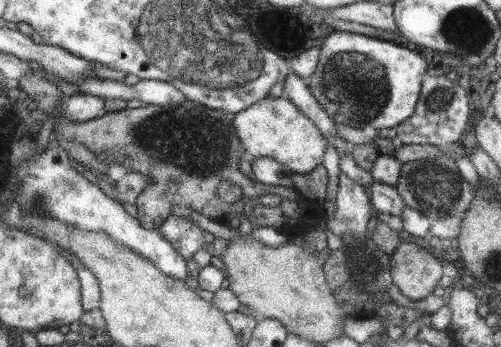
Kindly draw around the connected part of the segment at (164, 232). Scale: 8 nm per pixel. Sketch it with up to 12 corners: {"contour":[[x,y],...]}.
{"contour":[[170,214],[157,231],[186,261],[210,244],[202,228]]}

